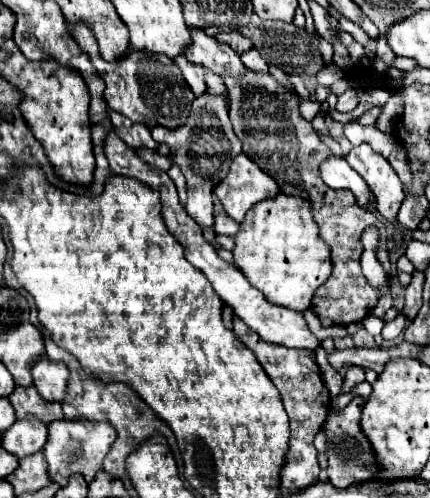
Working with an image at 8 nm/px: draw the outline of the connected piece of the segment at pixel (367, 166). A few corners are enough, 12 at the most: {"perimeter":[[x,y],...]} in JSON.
{"perimeter":[[368,144],[352,148],[348,164],[372,192],[372,206],[388,220],[404,200],[390,162]]}

